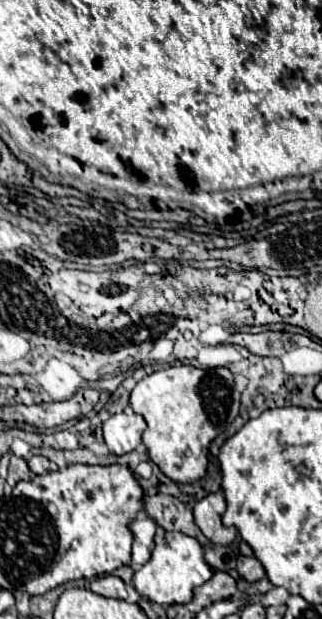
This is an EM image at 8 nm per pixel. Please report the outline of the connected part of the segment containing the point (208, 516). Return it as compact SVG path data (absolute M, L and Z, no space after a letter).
M222 492L208 494L194 506L194 522L212 544L232 544L236 538L236 530L226 528L220 520L224 510L226 502Z

